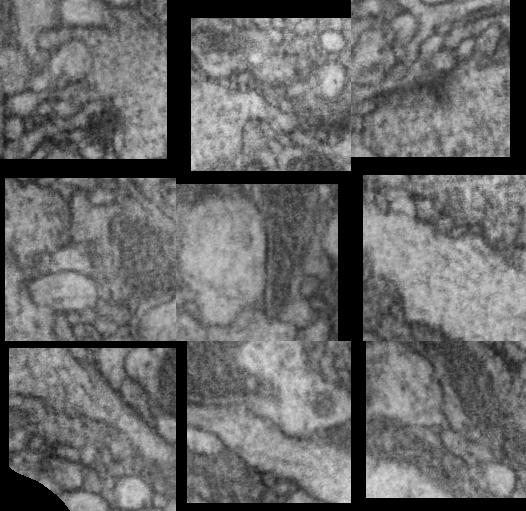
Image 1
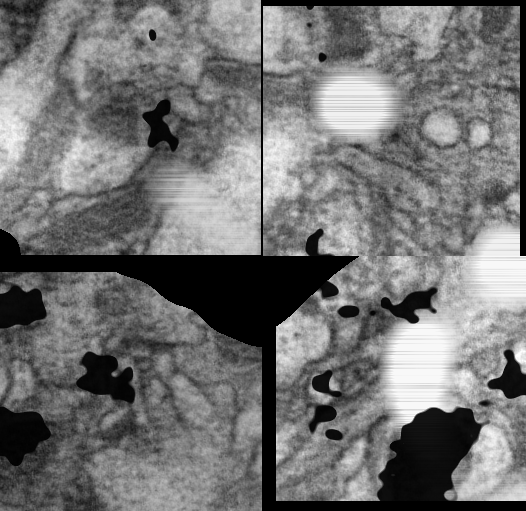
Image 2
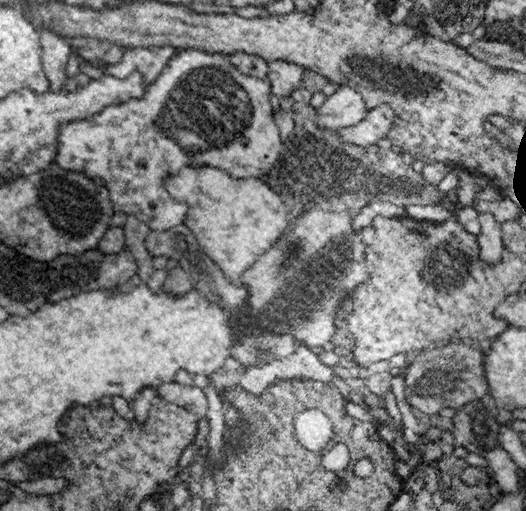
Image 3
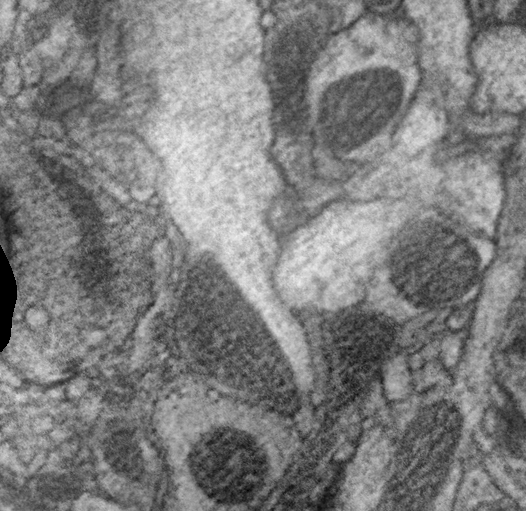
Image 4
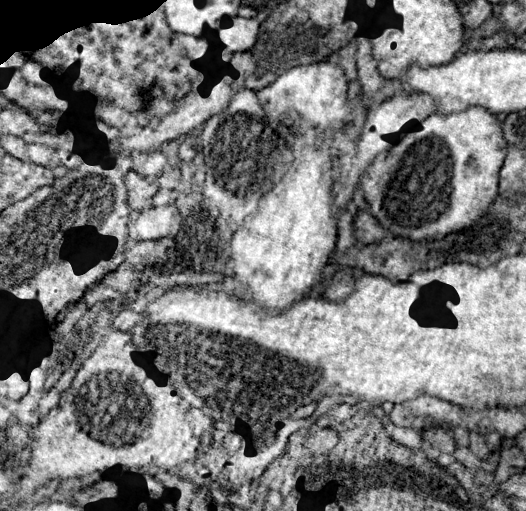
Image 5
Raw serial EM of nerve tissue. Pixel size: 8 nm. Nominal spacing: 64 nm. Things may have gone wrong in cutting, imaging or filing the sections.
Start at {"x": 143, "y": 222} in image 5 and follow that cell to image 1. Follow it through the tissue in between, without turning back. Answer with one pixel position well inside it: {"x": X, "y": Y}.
{"x": 64, "y": 290}

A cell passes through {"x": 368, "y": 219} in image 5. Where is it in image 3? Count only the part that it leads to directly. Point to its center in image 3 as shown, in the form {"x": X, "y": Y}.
{"x": 114, "y": 243}

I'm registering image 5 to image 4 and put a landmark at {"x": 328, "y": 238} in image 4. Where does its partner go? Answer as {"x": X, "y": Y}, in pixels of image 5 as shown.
{"x": 303, "y": 250}

